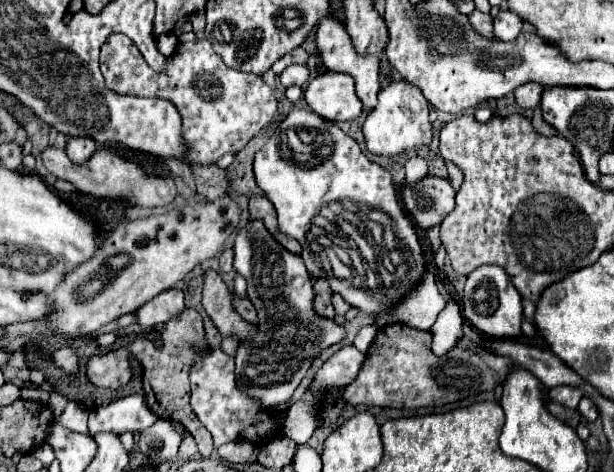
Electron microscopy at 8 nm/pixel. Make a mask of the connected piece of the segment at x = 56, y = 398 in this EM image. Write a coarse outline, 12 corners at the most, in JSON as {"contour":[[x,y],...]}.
{"contour":[[48,382],[41,388],[50,393],[48,406],[54,418],[64,412],[68,398],[58,394]]}

